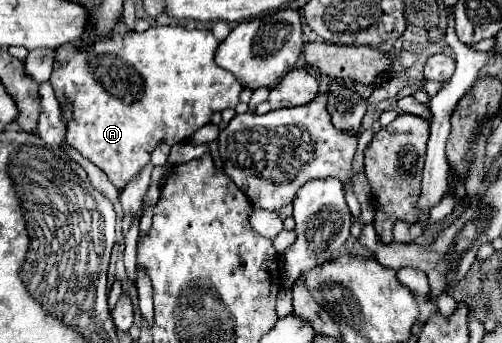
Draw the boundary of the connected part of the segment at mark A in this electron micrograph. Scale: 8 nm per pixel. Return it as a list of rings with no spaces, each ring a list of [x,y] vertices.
[[[151,26],[145,32],[125,32],[125,34],[111,34],[109,38],[99,38],[93,44],[63,44],[55,50],[55,66],[53,66],[53,74],[51,74],[51,86],[55,90],[55,96],[59,100],[61,106],[71,106],[71,120],[67,122],[67,142],[81,152],[81,156],[85,156],[87,160],[91,160],[97,168],[101,168],[107,178],[117,186],[117,190],[123,190],[127,186],[127,182],[131,182],[149,162],[151,162],[151,152],[159,146],[159,144],[179,144],[185,138],[189,138],[195,130],[199,130],[201,126],[209,124],[211,116],[215,112],[221,112],[225,108],[235,108],[239,104],[239,92],[243,90],[239,86],[239,82],[233,78],[233,74],[229,74],[227,70],[223,70],[221,66],[215,64],[213,54],[217,50],[219,42],[215,40],[215,36],[211,34],[211,30],[185,30],[183,26]]]

